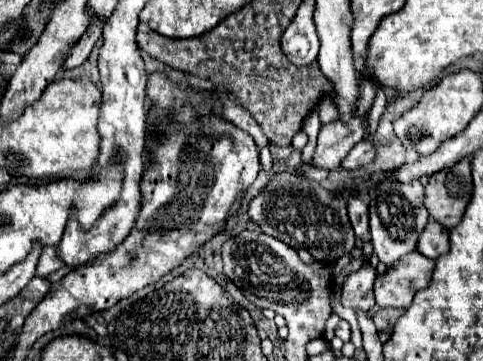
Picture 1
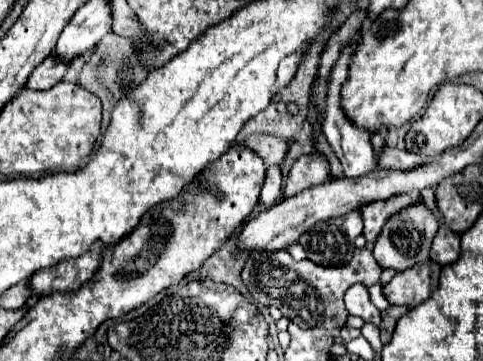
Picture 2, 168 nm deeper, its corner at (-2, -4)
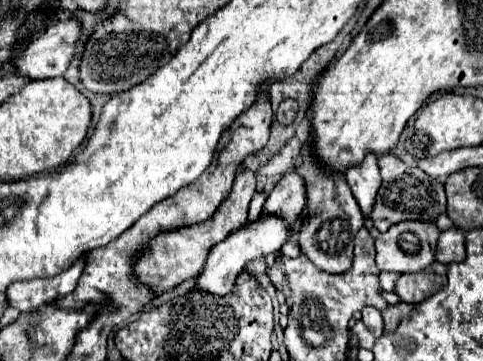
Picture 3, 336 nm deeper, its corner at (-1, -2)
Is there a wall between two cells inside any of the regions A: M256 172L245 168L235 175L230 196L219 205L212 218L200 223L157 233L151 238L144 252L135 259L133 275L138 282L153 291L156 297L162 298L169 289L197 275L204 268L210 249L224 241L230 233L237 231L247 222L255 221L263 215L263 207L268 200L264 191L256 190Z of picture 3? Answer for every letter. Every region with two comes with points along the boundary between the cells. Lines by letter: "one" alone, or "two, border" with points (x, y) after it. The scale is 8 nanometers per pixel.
A: two, border (257, 192), (250, 199), (248, 205), (248, 221)

